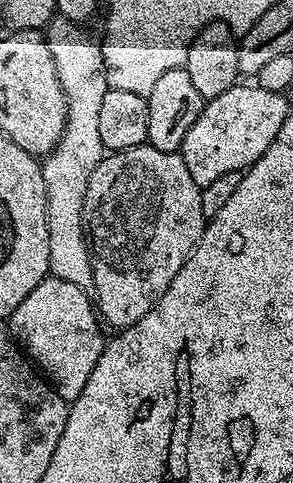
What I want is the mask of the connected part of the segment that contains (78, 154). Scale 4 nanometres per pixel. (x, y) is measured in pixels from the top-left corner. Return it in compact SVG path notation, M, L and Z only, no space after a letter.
M55 18L48 27L48 42L52 49L52 61L56 61L56 73L60 77L60 85L64 89L66 98L66 124L60 141L53 151L41 160L44 189L46 190L46 224L48 225L48 253L50 254L50 275L55 279L72 281L76 289L80 289L89 296L94 294L94 274L90 264L90 248L84 234L82 210L84 197L88 193L88 181L100 165L104 157L104 148L100 141L100 104L104 102L104 93L108 90L106 85L106 71L102 68L102 44L90 40L90 35L77 23L69 19Z

